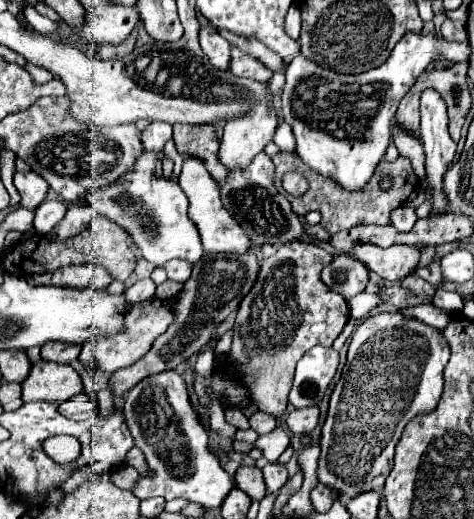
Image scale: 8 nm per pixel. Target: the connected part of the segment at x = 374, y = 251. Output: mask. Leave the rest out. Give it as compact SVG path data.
M356 245L352 255L366 263L366 267L384 281L404 279L406 275L414 273L420 261L420 253L410 245L392 245L388 249L376 245Z

